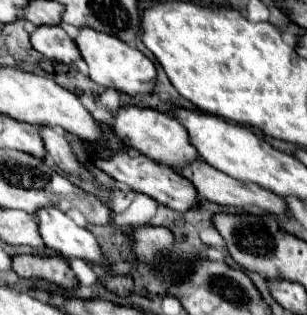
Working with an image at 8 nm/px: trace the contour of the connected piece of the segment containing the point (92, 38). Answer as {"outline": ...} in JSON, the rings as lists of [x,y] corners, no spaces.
{"outline":[[[81,27],[75,37],[75,43],[81,51],[81,57],[85,59],[89,67],[89,77],[95,83],[103,87],[111,87],[111,89],[121,89],[131,95],[143,95],[153,91],[157,71],[153,61],[147,59],[139,49],[127,45],[121,39],[115,39],[113,35],[103,35],[101,31],[95,31],[91,27]]]}

